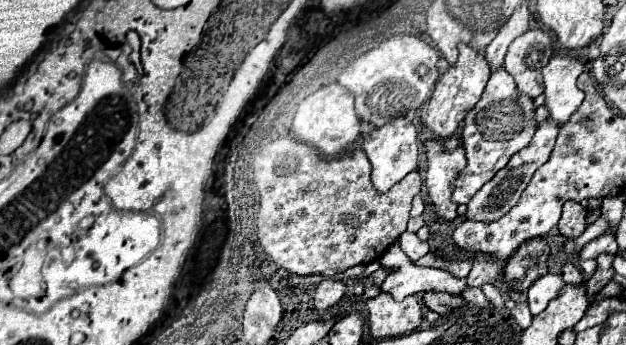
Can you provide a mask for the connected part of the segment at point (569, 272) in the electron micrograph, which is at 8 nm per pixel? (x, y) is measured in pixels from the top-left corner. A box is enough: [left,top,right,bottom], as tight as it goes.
[562,264,584,286]

